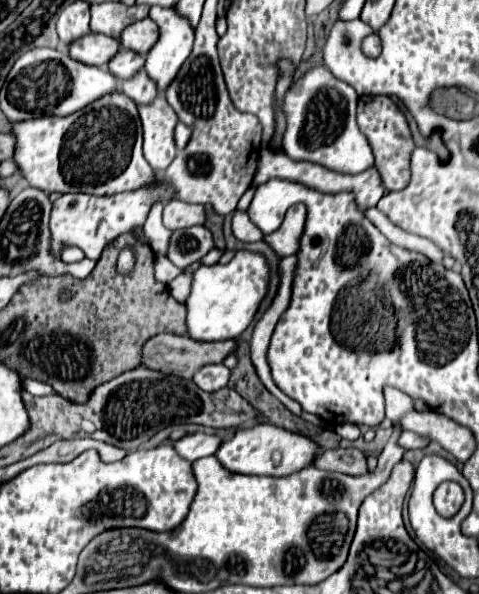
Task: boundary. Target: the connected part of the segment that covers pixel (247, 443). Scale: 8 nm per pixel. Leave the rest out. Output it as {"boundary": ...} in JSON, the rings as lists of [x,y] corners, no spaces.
{"boundary":[[[253,424],[251,428],[241,428],[233,434],[233,438],[223,440],[217,448],[215,458],[229,472],[237,474],[265,474],[265,476],[289,476],[301,468],[309,466],[309,460],[317,452],[317,444],[311,442],[307,436],[289,432],[285,428],[273,424]]]}

